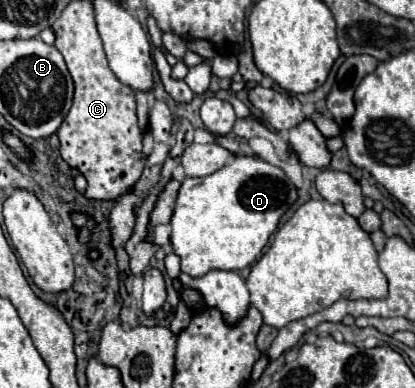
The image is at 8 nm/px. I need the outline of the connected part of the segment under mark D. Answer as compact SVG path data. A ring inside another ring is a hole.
M241 154L205 178L185 178L171 216L171 244L181 258L181 270L203 276L209 270L251 266L295 200L297 188L287 174L257 156Z

